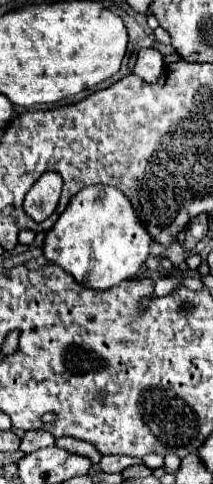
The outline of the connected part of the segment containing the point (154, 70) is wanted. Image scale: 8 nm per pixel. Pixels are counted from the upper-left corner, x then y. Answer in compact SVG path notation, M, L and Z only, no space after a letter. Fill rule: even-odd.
M140 49L134 73L146 83L156 83L164 73L164 57L156 49Z

